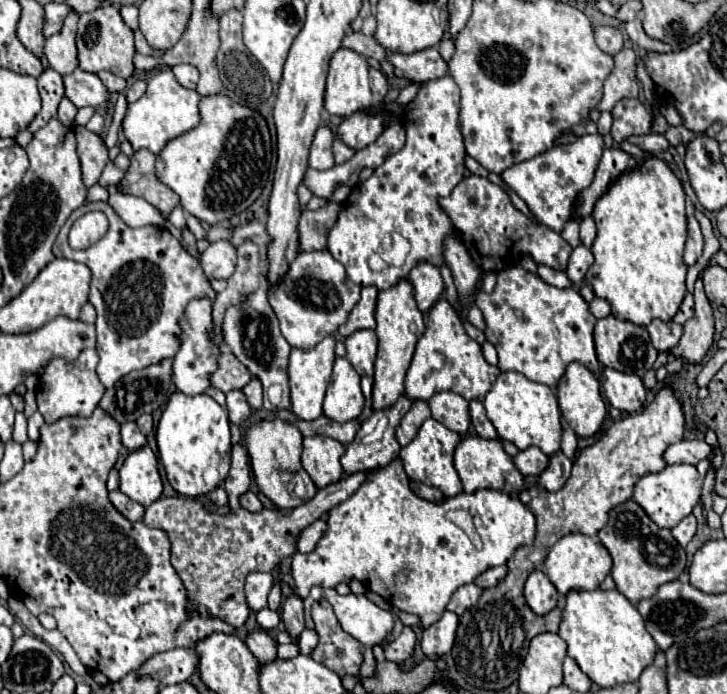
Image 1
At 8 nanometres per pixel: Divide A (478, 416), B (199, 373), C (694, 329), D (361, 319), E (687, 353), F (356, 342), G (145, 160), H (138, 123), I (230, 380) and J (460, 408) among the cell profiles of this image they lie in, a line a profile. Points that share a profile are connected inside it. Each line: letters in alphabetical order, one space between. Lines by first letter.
A
B
C E
D
F
G
H
I
J

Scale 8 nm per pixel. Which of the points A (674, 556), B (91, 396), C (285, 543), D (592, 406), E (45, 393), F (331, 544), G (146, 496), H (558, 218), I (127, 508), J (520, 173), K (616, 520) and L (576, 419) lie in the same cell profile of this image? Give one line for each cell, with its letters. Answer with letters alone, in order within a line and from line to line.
A K
B E
C
D L
F
G
H J
I

